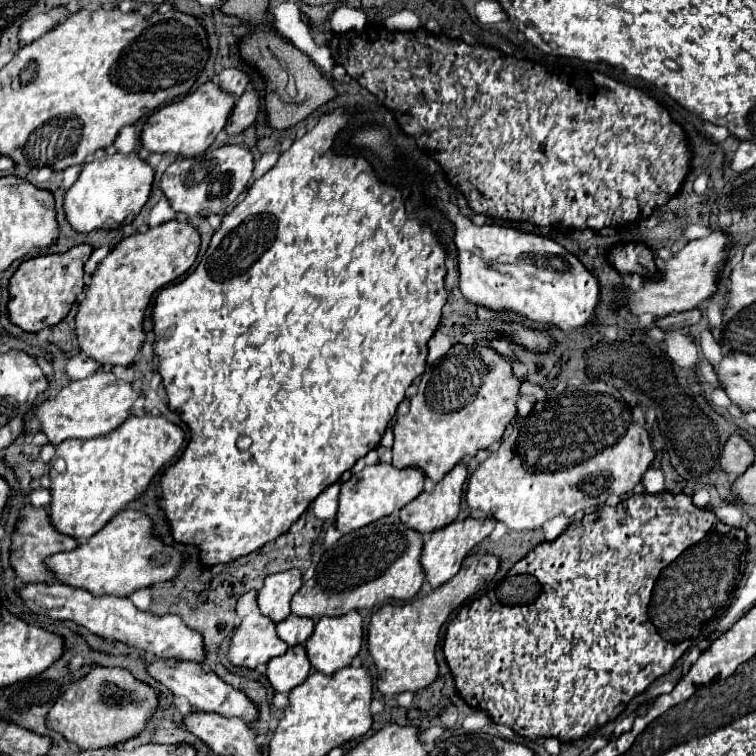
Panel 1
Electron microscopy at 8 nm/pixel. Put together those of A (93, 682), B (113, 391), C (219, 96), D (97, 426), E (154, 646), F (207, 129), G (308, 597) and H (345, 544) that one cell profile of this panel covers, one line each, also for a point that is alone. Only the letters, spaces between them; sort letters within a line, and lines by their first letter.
A
B D
C F
E
G H

